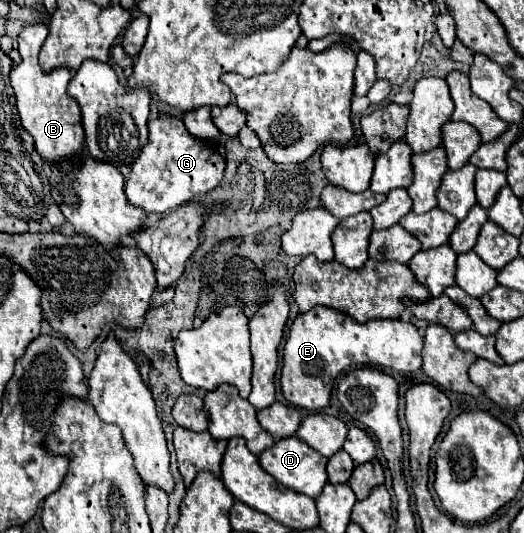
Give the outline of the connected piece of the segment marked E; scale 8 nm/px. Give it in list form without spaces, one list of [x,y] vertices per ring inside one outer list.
[[[315,306],[313,310],[299,314],[291,324],[289,338],[283,348],[281,392],[285,400],[297,408],[321,410],[329,404],[333,380],[341,370],[349,366],[385,366],[405,374],[417,372],[421,368],[421,348],[423,336],[411,322],[369,320],[357,324],[351,316],[335,308]]]

